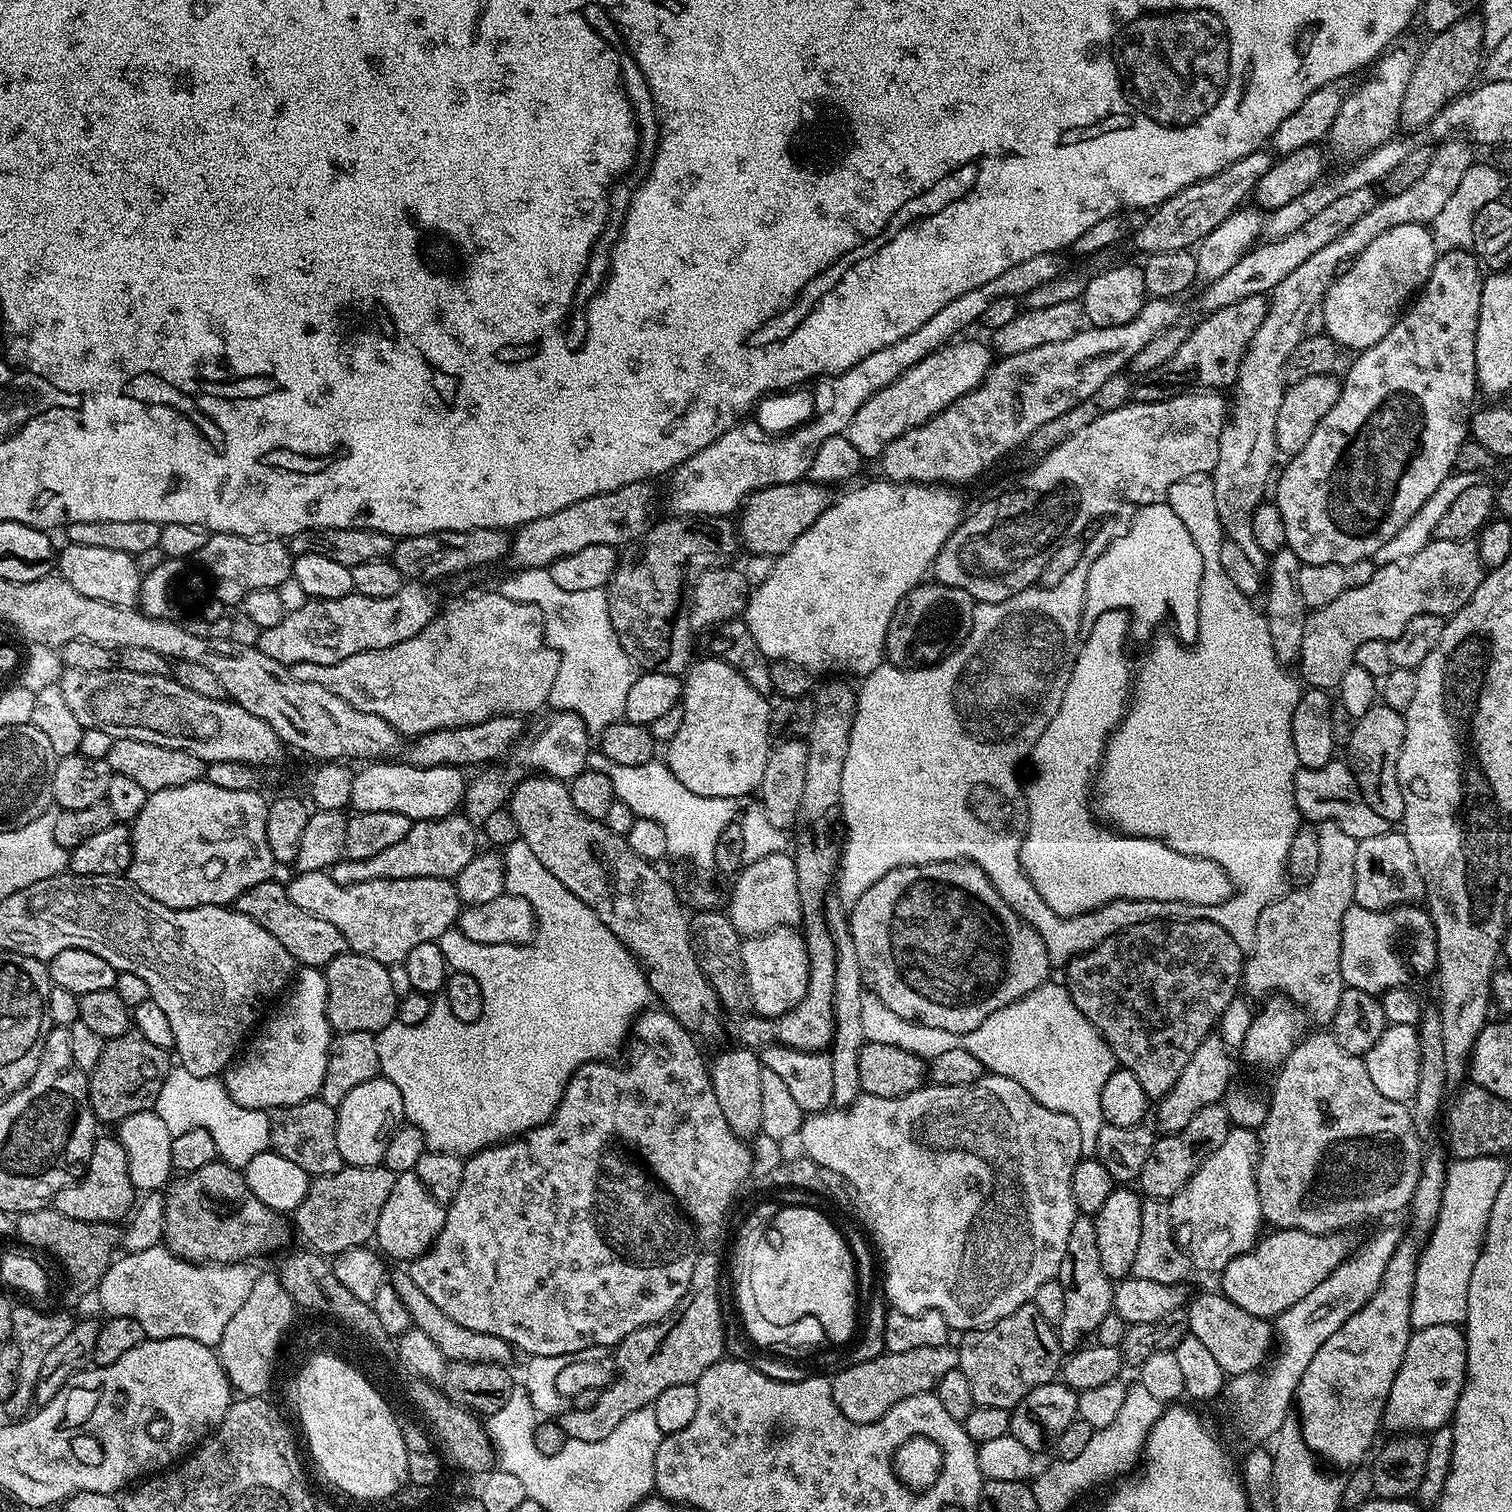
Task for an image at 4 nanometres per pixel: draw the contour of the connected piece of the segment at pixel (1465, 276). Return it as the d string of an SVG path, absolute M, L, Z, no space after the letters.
M1453 250L1451 252L1439 253L1434 262L1434 266L1430 270L1430 278L1424 283L1424 287L1419 293L1418 298L1411 301L1410 307L1401 315L1400 319L1396 321L1396 324L1390 330L1390 334L1386 334L1386 338L1382 338L1382 342L1374 342L1374 346L1363 349L1363 351L1357 355L1360 357L1349 366L1348 373L1342 376L1338 402L1334 402L1334 406L1330 406L1330 414L1326 414L1326 418L1322 418L1322 422L1318 422L1318 430L1314 430L1314 435L1311 436L1310 442L1306 442L1306 446L1302 446L1302 450L1287 461L1288 465L1286 465L1284 469L1282 469L1283 467L1279 469L1278 475L1274 480L1274 492L1276 488L1274 503L1278 506L1278 510L1282 510L1282 523L1286 526L1286 538L1288 539L1287 548L1294 550L1294 554L1298 554L1301 564L1313 564L1314 566L1343 564L1347 566L1359 560L1375 557L1376 552L1382 550L1382 546L1386 546L1386 542L1390 542L1390 538L1394 538L1398 534L1398 530L1402 530L1402 526L1406 526L1406 522L1410 522L1410 518L1414 518L1414 514L1418 514L1418 510L1422 510L1422 502L1426 502L1426 498L1430 498L1430 494L1434 494L1434 490L1438 490L1438 486L1442 486L1442 482L1447 476L1453 475L1455 459L1458 455L1459 447L1462 446L1465 440L1469 439L1470 436L1470 413L1474 408L1472 399L1478 396L1478 385L1476 382L1476 331L1478 330L1478 314L1480 313L1480 303L1482 302L1483 285L1484 281L1482 279L1481 265L1471 251Z

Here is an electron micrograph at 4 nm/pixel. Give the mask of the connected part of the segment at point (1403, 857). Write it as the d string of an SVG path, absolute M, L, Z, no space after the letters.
M1389 830L1374 834L1374 838L1356 841L1354 858L1354 904L1357 908L1387 912L1401 904L1419 905L1424 900L1422 874L1418 874L1418 862L1410 851L1403 831Z

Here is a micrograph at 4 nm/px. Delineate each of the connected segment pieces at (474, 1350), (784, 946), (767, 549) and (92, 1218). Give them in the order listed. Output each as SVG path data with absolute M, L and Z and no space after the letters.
M411 1271L396 1272L393 1276L391 1273L390 1283L394 1286L394 1290L398 1290L398 1298L402 1298L402 1302L406 1302L406 1310L410 1310L414 1327L422 1330L422 1334L426 1334L437 1343L445 1360L449 1362L457 1360L458 1362L511 1365L512 1352L514 1353L513 1345L494 1334L482 1334L478 1330L466 1330L466 1326L454 1322L454 1318L447 1316L442 1309L434 1306L434 1302L430 1302L430 1298L426 1298L426 1294L422 1294L422 1290L414 1282Z
M775 928L761 936L747 937L740 949L755 1015L781 1016L802 1002L810 978L810 966L804 937L796 928Z
M805 478L789 484L775 484L752 493L738 512L738 536L743 547L745 544L751 555L773 558L790 550L794 541L801 534L806 534L806 530L810 530L810 526L814 526L816 519L827 510L830 503L828 492L825 485L813 484Z
M100 1134L94 1142L94 1150L83 1176L55 1196L51 1207L56 1208L58 1214L66 1214L66 1218L78 1218L78 1222L111 1224L123 1221L131 1213L137 1196L138 1192L130 1180L126 1150L115 1135Z

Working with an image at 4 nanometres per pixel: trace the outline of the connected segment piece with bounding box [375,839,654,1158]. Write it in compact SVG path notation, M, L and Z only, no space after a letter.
M515 840L513 844L509 844L507 848L503 849L502 855L504 857L504 887L507 895L526 898L526 902L530 902L536 915L536 931L529 942L522 943L520 952L514 950L518 966L522 964L524 968L518 970L518 976L514 980L514 998L510 1000L510 1012L502 1012L502 1024L495 1024L494 1022L478 1024L480 1034L476 1034L476 1036L454 1034L452 1028L460 1030L462 1028L460 1022L436 1024L436 1022L426 1022L425 1020L418 1026L406 1026L399 1022L393 1022L387 1028L383 1028L381 1032L375 1033L378 1042L380 1071L386 1079L394 1082L394 1086L398 1086L398 1090L402 1093L405 1121L418 1126L418 1130L422 1130L425 1145L431 1151L449 1152L461 1158L467 1158L474 1152L481 1152L484 1148L490 1148L494 1144L511 1140L513 1136L521 1135L527 1132L529 1128L537 1128L545 1124L556 1113L556 1107L560 1105L560 1100L564 1097L564 1088L568 1085L569 1078L581 1066L589 1064L591 1060L607 1061L609 1058L615 1057L612 1055L620 1047L620 1051L625 1047L637 1016L649 1007L654 996L652 987L648 984L647 975L640 966L640 961L633 956L630 949L614 933L605 929L604 923L598 918L598 914L594 910L590 910L590 906L586 906L586 902L582 902L582 898L570 894L570 890L566 890L566 886L562 886L562 882L558 882L558 878L554 878L554 874L550 874L550 870L546 870L546 866L542 866L542 862L538 862L534 850L530 850L530 846L526 846L524 840Z

